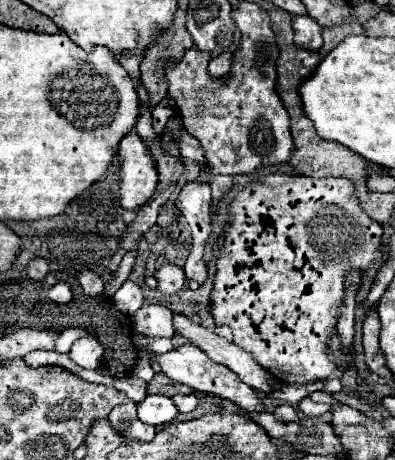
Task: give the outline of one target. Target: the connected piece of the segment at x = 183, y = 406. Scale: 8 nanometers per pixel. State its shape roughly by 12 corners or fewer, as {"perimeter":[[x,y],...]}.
{"perimeter":[[172,396],[180,412],[192,412],[198,398],[192,396]]}

